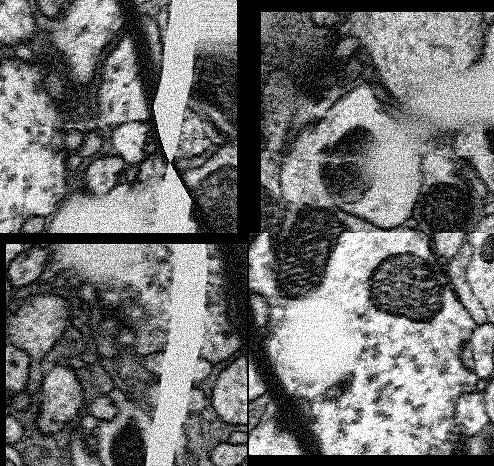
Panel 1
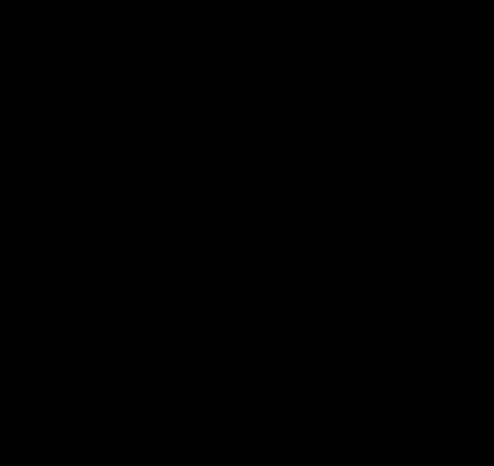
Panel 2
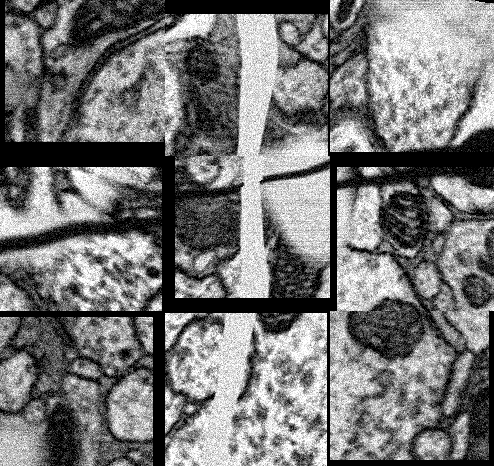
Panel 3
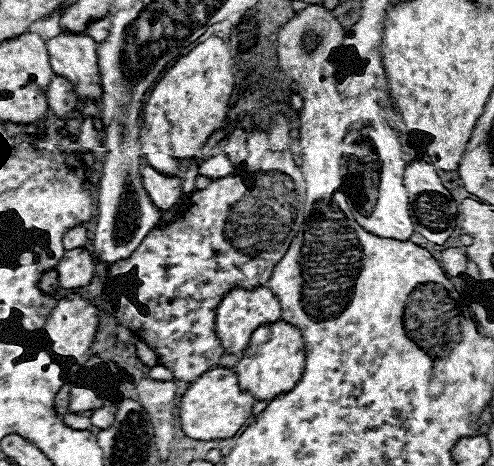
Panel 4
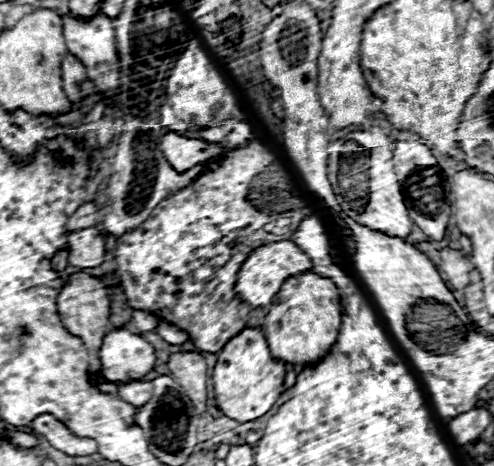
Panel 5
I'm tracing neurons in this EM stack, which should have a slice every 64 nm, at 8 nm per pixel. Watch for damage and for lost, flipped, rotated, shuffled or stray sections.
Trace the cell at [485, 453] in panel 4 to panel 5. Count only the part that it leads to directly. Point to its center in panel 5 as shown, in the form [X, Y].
[468, 427]

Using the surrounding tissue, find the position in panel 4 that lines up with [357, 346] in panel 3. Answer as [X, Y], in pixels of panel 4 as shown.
[407, 342]

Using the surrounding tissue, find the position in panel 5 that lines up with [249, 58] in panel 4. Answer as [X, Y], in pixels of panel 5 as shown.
[235, 55]

